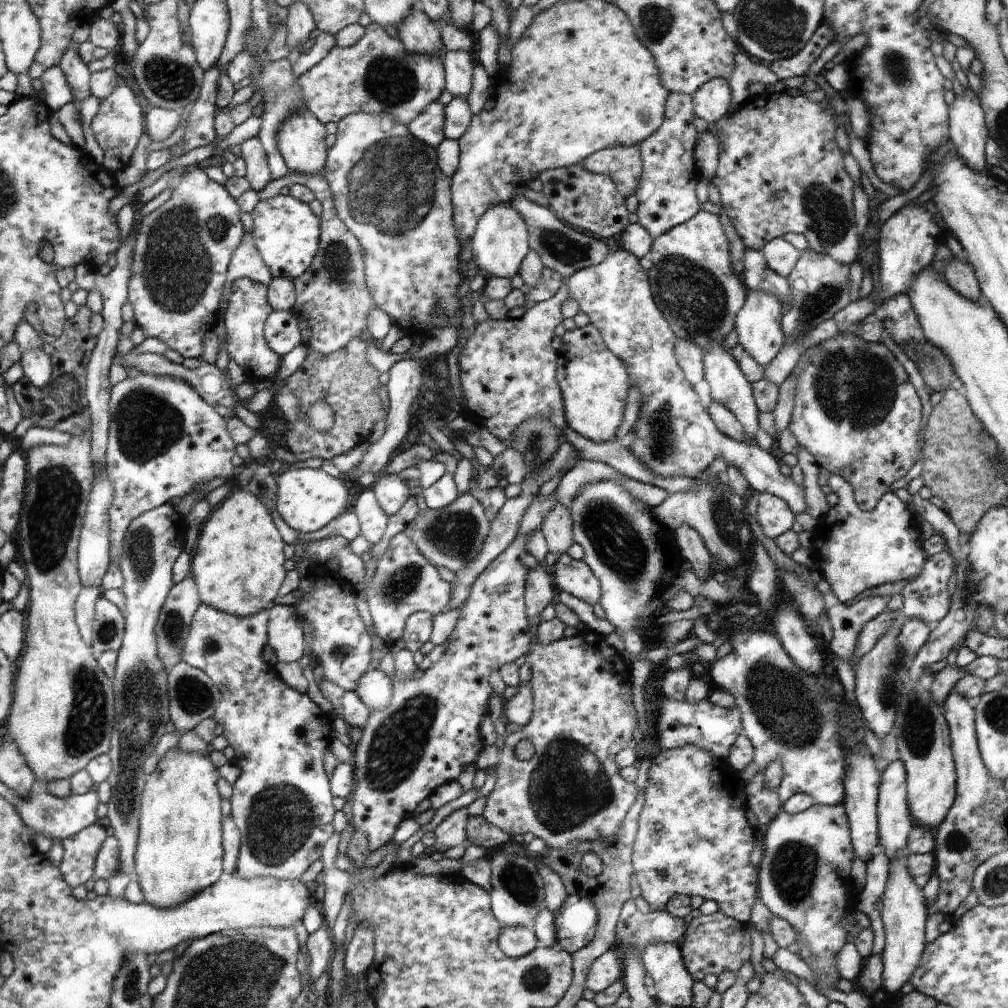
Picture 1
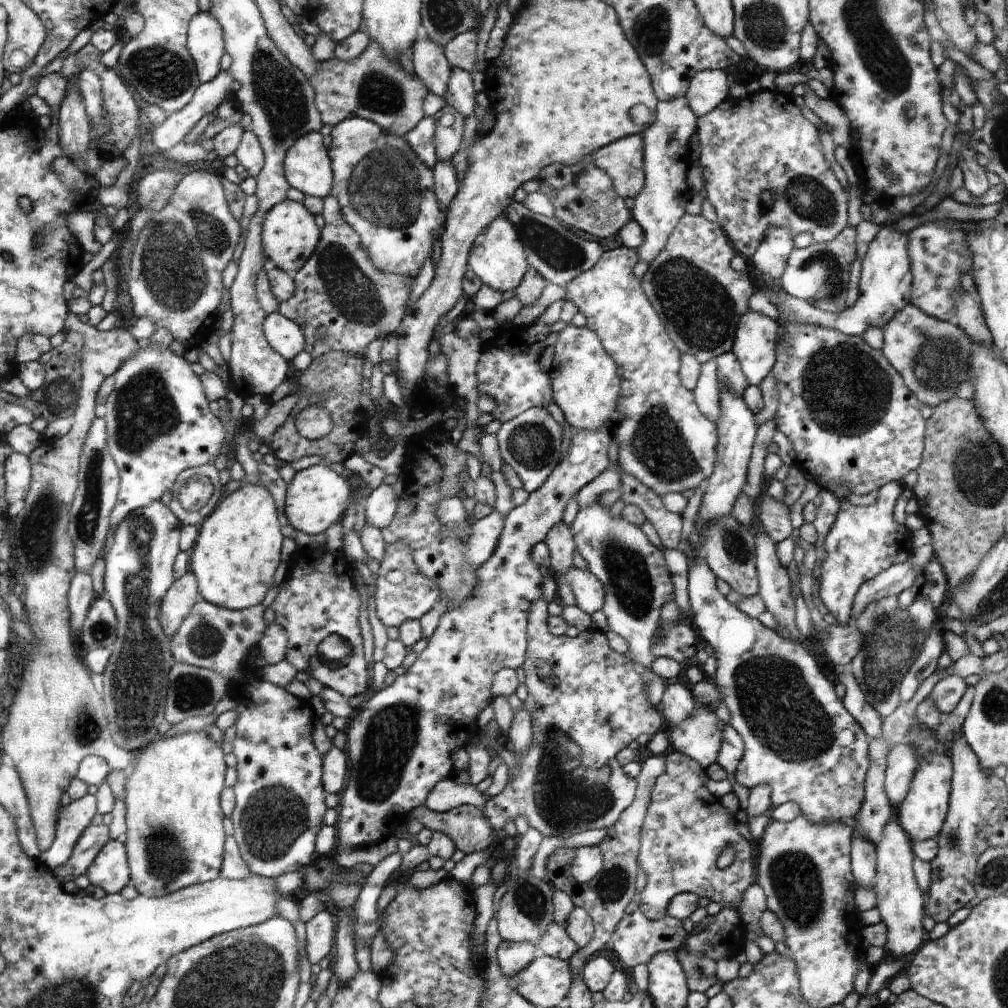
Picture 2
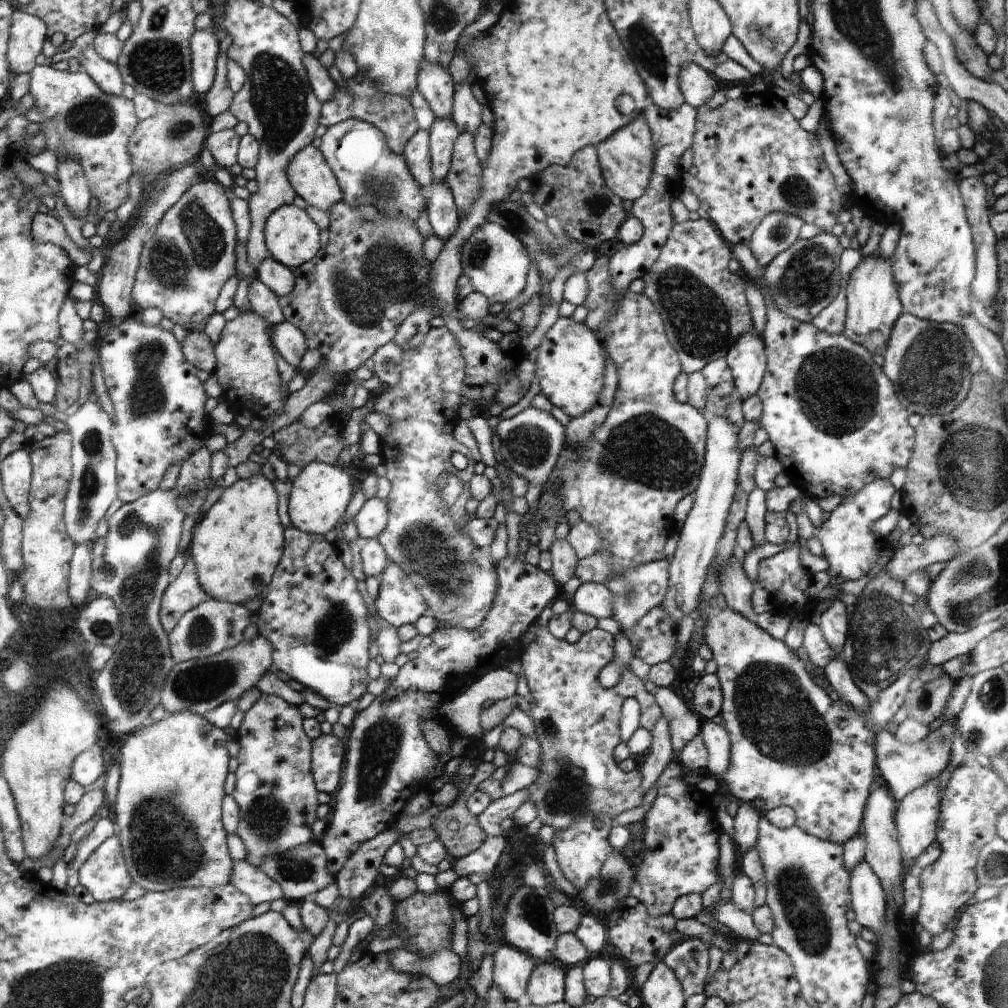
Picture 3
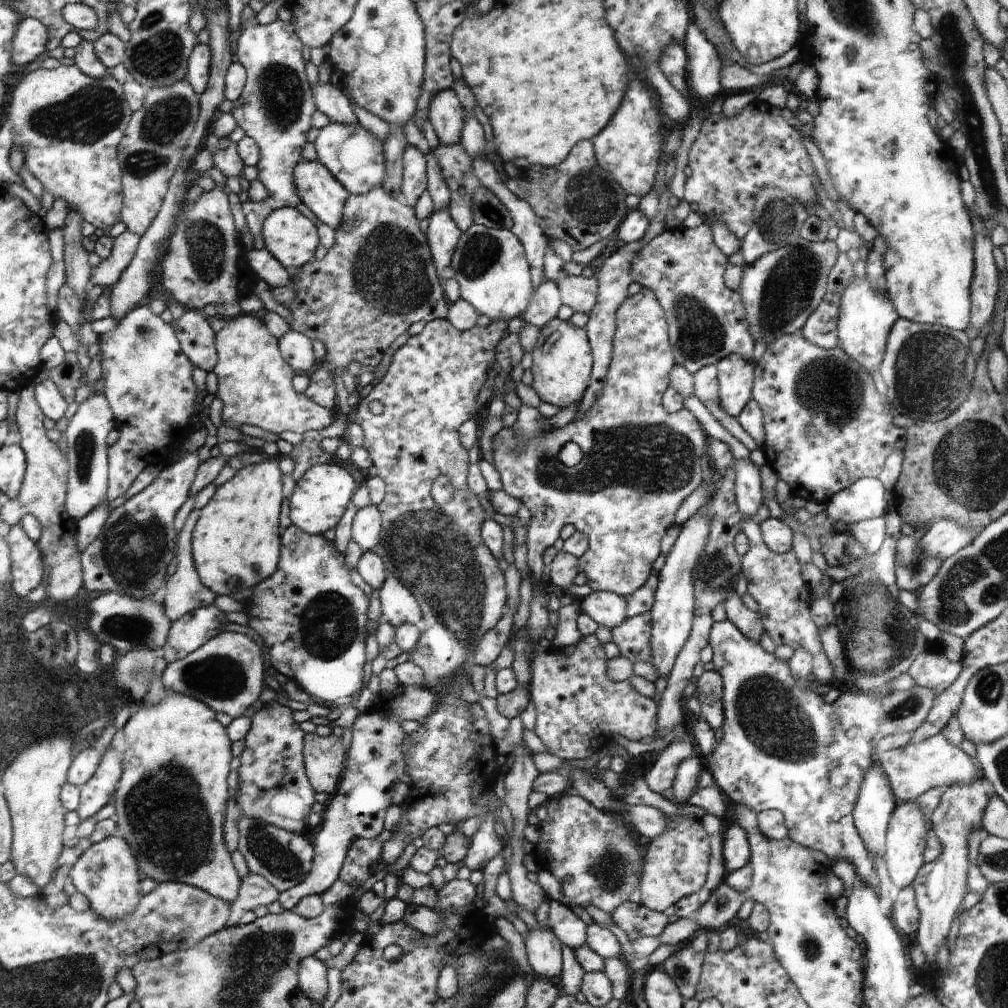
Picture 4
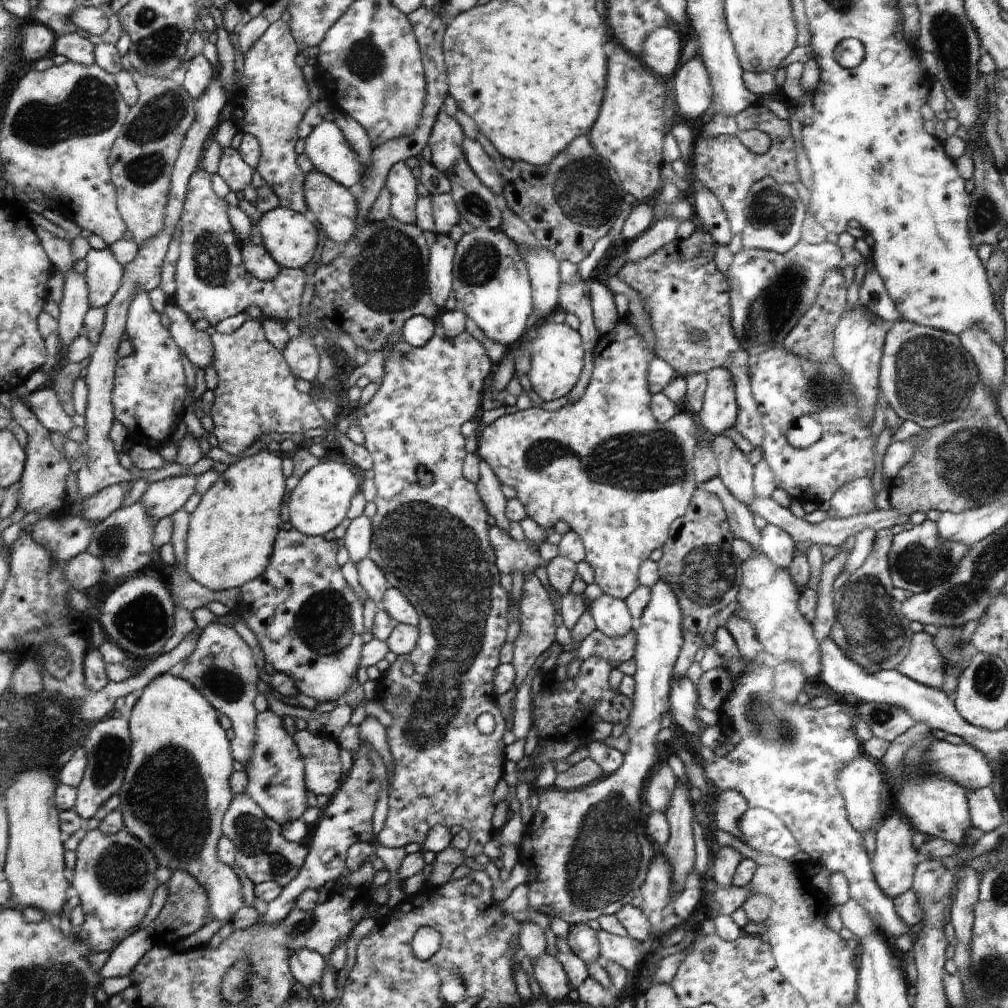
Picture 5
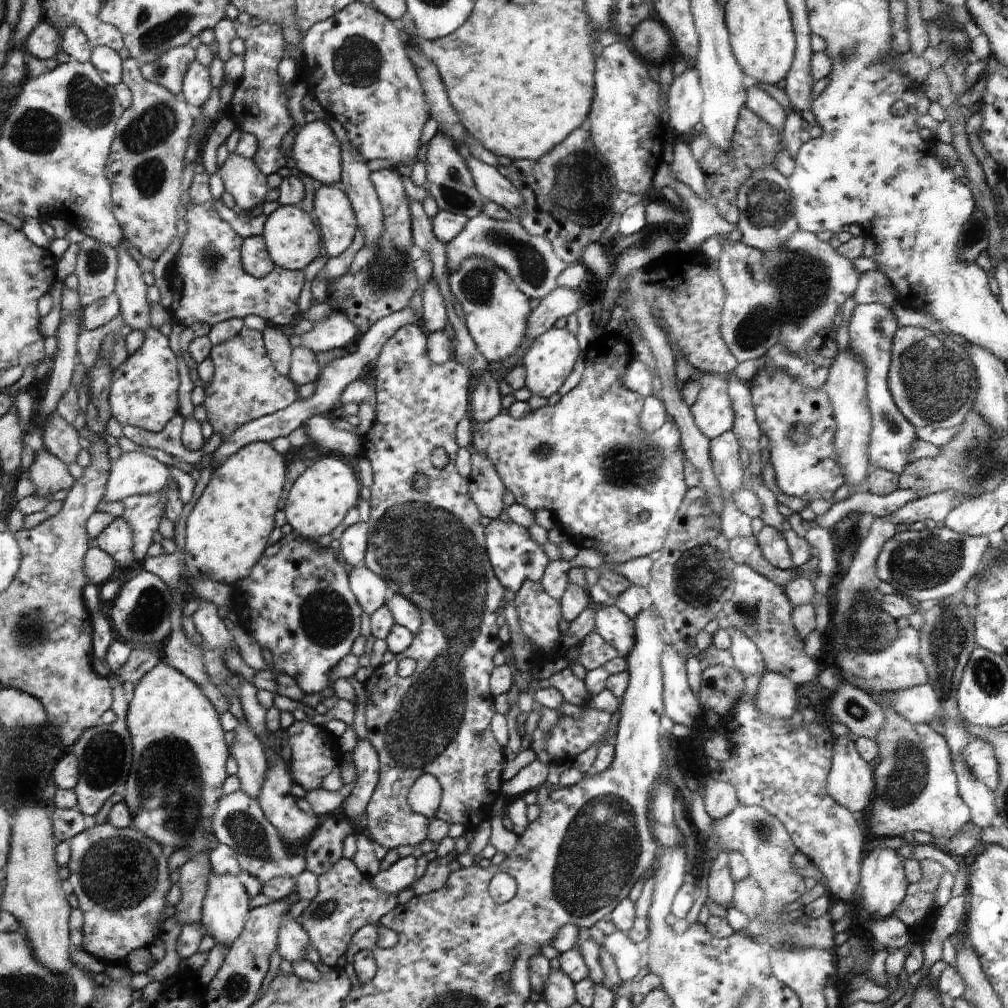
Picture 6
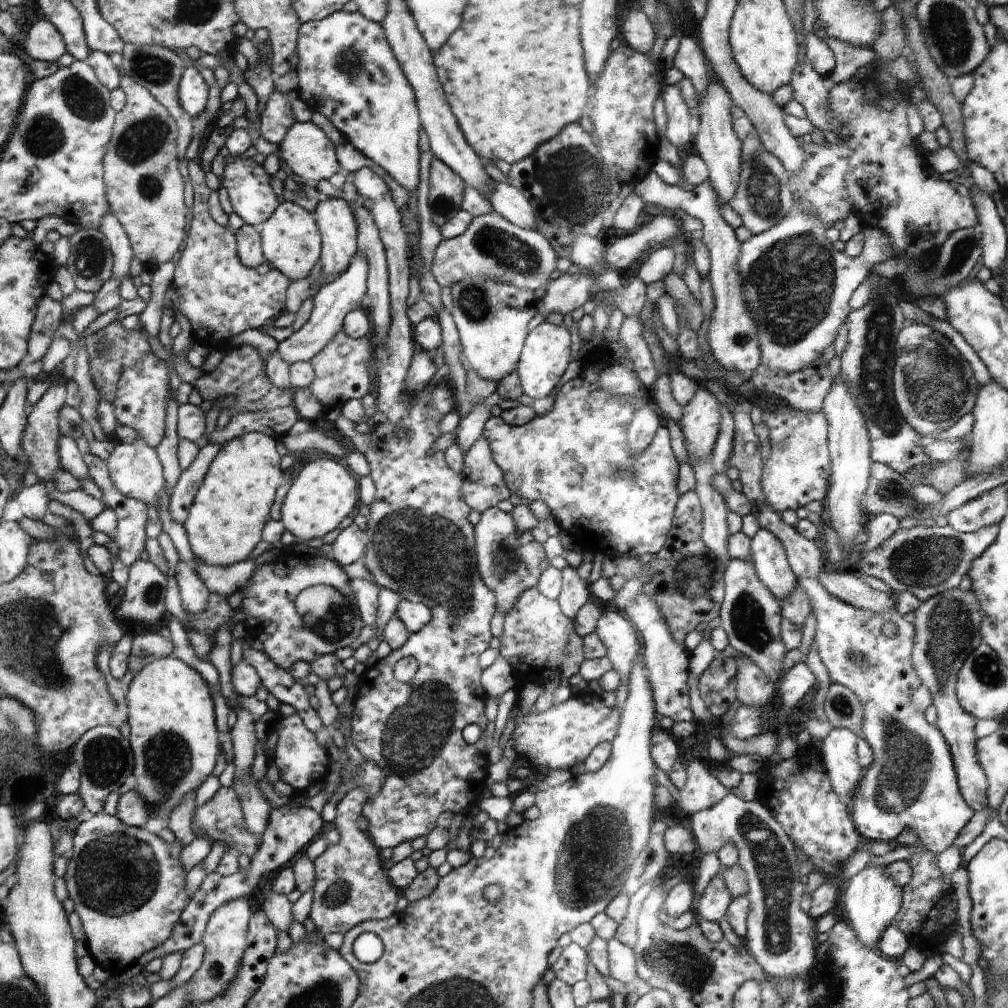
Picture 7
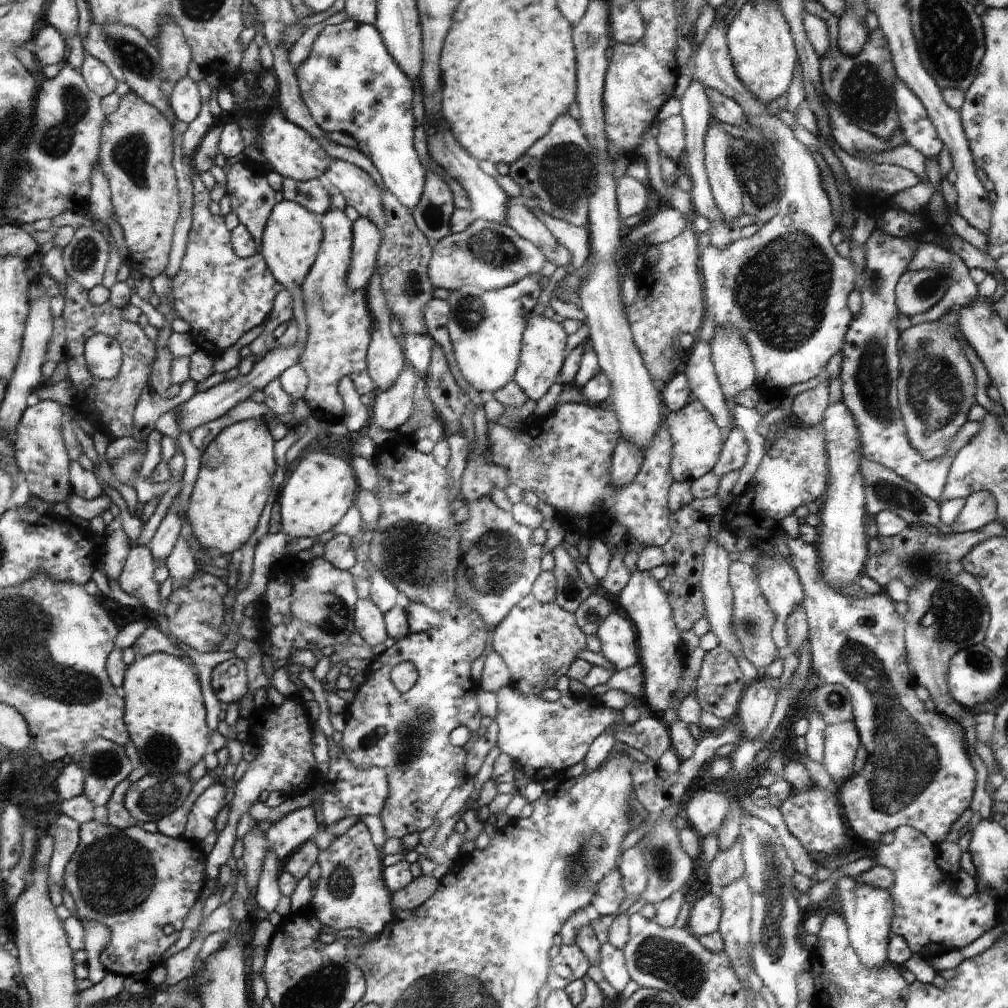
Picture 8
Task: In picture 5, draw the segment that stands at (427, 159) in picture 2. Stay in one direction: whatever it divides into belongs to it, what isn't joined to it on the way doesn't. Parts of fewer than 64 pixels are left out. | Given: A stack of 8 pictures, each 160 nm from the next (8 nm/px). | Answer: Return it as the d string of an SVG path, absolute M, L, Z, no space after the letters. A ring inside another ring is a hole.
M410 162L394 164L386 176L386 188L390 192L389 217L402 224L416 224L417 200L416 175Z

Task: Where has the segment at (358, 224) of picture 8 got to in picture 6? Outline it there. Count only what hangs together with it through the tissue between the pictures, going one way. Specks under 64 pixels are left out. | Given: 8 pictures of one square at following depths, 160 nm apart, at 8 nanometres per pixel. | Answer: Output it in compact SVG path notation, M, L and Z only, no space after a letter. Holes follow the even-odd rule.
M331 310L331 313L321 322L314 322L312 329L306 332L306 334L302 334L302 336L289 336L289 342L292 349L298 348L298 346L306 346L310 352L316 355L320 352L324 353L344 348L351 342L357 343L358 337L358 328L352 324L351 320L344 316L342 312Z

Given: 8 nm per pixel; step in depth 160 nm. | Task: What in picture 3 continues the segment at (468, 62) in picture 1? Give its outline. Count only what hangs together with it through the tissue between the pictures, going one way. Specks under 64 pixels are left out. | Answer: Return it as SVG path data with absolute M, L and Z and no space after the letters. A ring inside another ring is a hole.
M470 74L466 82L455 84L454 106L451 114L459 132L470 133L472 136L482 124L482 106L476 101L470 89L474 82L476 82L474 74Z

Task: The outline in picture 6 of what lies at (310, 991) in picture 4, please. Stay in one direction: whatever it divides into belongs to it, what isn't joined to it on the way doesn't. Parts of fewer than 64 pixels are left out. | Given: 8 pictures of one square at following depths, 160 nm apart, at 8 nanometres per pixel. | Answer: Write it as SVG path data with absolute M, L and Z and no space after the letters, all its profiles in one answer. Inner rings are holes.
M289 911L284 912L280 918L280 929L277 935L277 949L280 957L292 964L298 960L306 960L308 941L308 934L298 920L292 919Z

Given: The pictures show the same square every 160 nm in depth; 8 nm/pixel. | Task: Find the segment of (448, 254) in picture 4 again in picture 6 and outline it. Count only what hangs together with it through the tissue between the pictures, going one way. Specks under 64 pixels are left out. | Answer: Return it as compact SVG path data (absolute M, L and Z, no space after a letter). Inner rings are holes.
M430 278L422 288L422 318L419 327L427 334L445 330L449 321L440 288L434 278Z

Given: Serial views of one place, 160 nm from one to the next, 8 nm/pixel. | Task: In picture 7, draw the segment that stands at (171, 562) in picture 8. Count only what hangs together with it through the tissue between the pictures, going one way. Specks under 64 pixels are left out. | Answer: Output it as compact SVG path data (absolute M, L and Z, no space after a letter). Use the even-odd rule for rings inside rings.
M180 561L176 568L176 579L185 609L192 614L200 614L208 606L209 591L190 564Z

